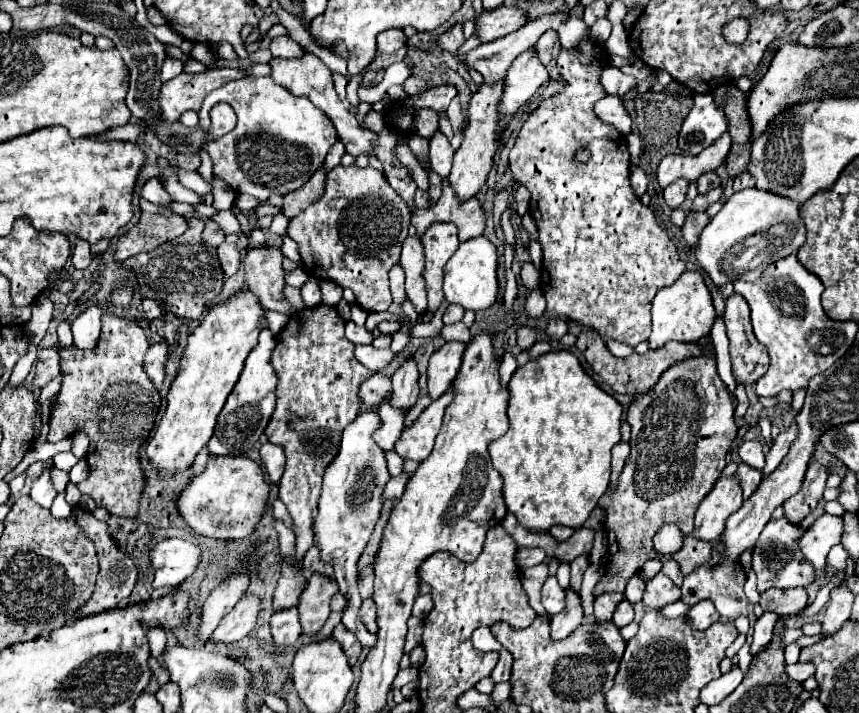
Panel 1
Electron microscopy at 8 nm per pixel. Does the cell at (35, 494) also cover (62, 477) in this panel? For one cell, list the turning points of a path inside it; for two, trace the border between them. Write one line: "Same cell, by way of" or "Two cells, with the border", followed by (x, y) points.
Two cells, with the border (52, 466), (51, 470), (49, 471), (49, 481), (52, 481), (53, 489), (56, 489), (57, 494)

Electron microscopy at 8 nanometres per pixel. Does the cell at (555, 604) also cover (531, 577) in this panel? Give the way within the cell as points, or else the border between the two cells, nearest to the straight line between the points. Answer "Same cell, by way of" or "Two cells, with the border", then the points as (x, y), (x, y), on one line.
Two cells, with the border (549, 576), (549, 578), (544, 582), (544, 585), (541, 589), (541, 605), (544, 606), (546, 612), (548, 612), (548, 614), (552, 616)

